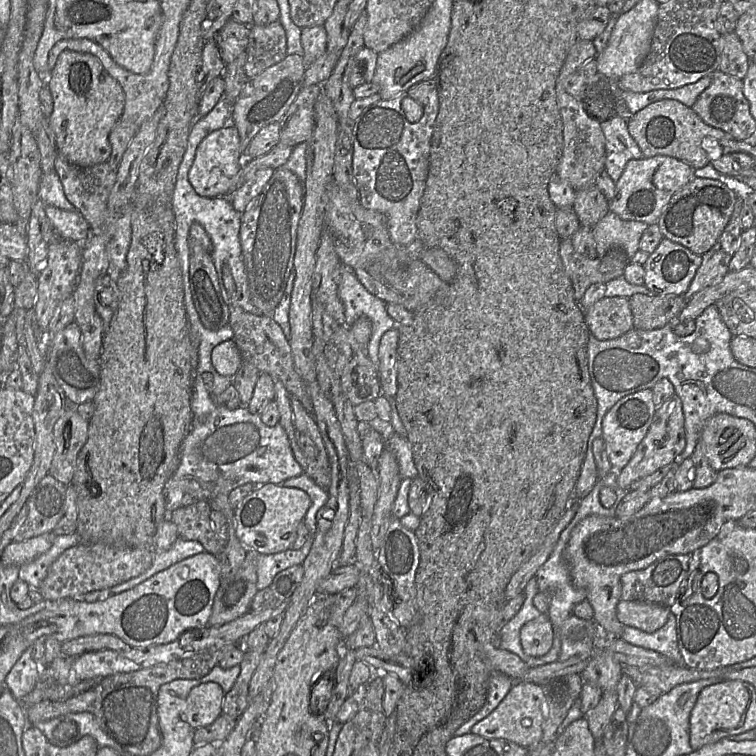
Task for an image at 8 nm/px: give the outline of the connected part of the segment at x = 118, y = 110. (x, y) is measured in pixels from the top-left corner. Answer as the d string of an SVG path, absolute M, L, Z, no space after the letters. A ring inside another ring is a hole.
M64 51L49 75L47 87L53 99L53 111L48 122L54 133L58 153L70 163L83 168L107 162L111 155L109 135L121 118L125 105L125 93L121 85L107 73L97 57L88 53Z

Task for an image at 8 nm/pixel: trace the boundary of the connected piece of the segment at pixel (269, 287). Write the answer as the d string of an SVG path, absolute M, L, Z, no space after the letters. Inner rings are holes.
M279 167L241 214L240 245L248 277L250 299L261 315L272 315L293 288L297 229L304 204L304 184L289 169Z

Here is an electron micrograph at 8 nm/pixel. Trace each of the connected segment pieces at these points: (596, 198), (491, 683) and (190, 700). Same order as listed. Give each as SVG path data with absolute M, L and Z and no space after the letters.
M596 185L577 191L573 209L580 225L591 228L610 212L609 201Z
M492 672L487 682L486 701L483 707L455 732L454 737L471 733L471 728L488 716L504 699L514 684L514 680L502 672Z
M215 682L200 684L186 698L184 719L194 728L208 726L222 714L224 691Z

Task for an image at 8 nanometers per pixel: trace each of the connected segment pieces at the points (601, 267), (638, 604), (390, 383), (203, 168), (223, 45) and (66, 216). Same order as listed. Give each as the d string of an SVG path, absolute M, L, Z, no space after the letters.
M572 238L561 239L560 256L571 279L575 298L579 302L592 284L606 284L624 276L625 268L630 262L626 252L621 248L613 248L604 256L585 257L575 251Z
M620 601L617 618L624 626L632 626L645 632L654 632L668 620L670 607L647 601Z
M396 328L385 332L379 344L378 375L381 385L381 394L385 397L394 397L398 390L397 383L397 346L399 332Z
M232 124L207 135L199 144L188 179L196 193L202 197L227 197L236 188L236 180L244 158L238 131Z
M229 19L216 35L216 44L224 63L233 62L249 43L250 25Z
M45 204L45 214L59 238L83 243L92 229L77 210L66 211Z

